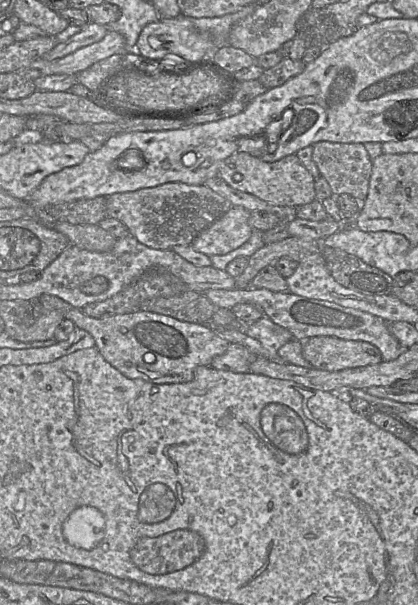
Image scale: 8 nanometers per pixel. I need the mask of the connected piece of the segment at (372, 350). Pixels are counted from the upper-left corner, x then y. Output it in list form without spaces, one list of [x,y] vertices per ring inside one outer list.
[[[316,336],[300,342],[303,357],[318,370],[341,371],[382,362],[380,350],[365,341]]]

